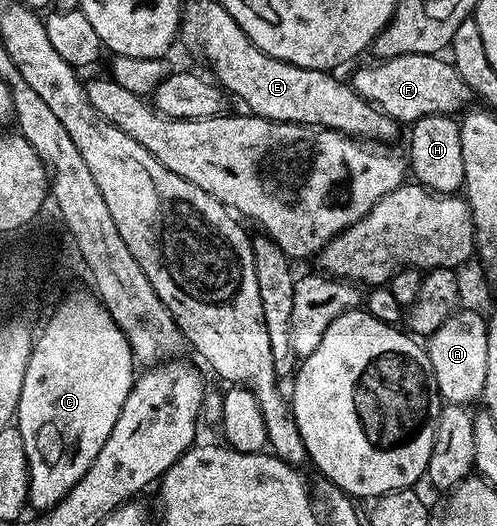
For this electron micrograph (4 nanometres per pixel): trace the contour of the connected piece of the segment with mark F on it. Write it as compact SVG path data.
M401 55L373 62L360 68L354 76L349 76L348 82L357 95L364 97L364 101L380 108L399 124L415 123L425 115L454 115L471 106L468 85L464 85L454 64L445 58L438 55Z

